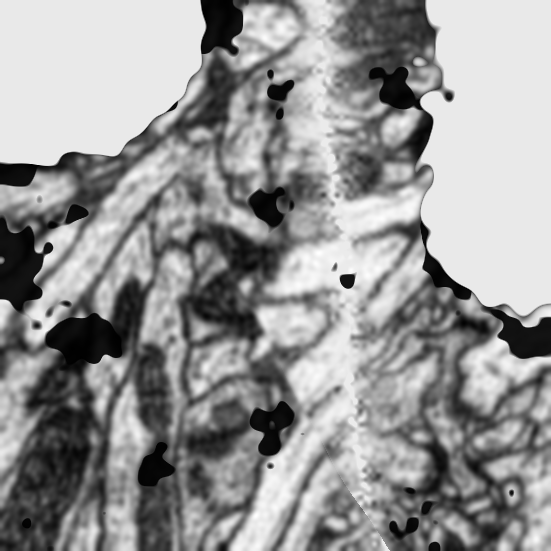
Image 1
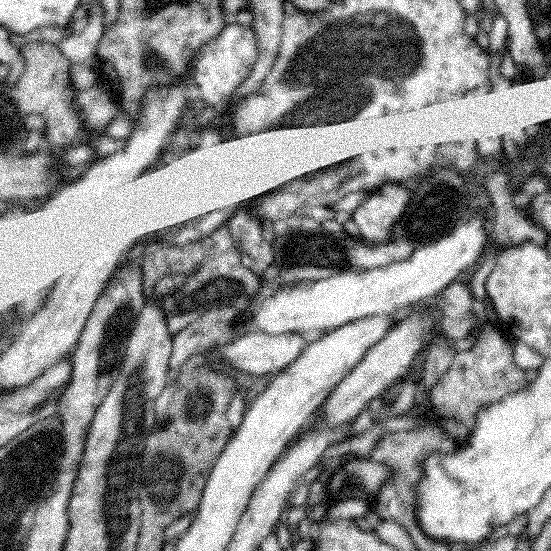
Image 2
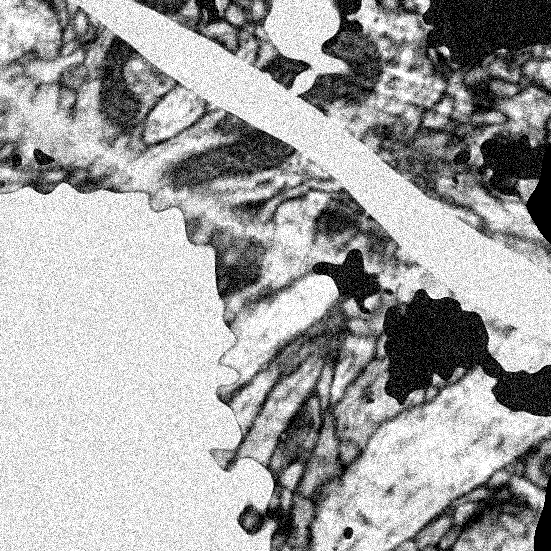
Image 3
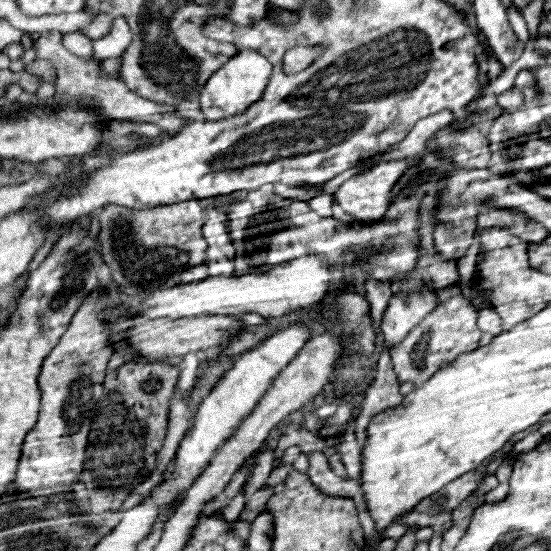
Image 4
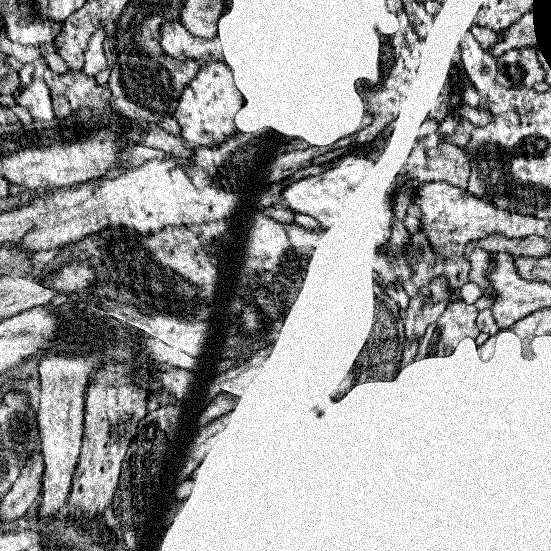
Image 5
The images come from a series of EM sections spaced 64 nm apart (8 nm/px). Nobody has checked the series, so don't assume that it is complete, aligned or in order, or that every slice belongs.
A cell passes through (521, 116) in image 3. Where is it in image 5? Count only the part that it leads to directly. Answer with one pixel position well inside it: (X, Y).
(538, 162)

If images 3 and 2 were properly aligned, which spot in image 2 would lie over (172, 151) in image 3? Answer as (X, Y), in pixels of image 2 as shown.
(235, 118)

